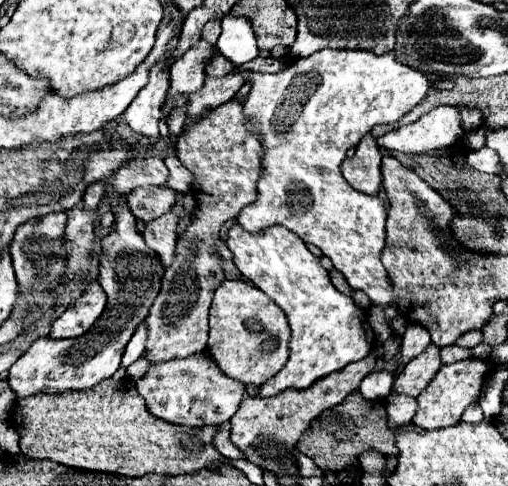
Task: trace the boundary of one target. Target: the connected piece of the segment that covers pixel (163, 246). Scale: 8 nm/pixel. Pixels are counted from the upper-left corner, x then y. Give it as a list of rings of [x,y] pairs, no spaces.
[[[171,210],[169,214],[165,214],[153,222],[147,222],[147,228],[143,232],[145,244],[157,252],[163,268],[169,268],[175,258],[175,240],[177,240],[179,220],[181,218]]]

